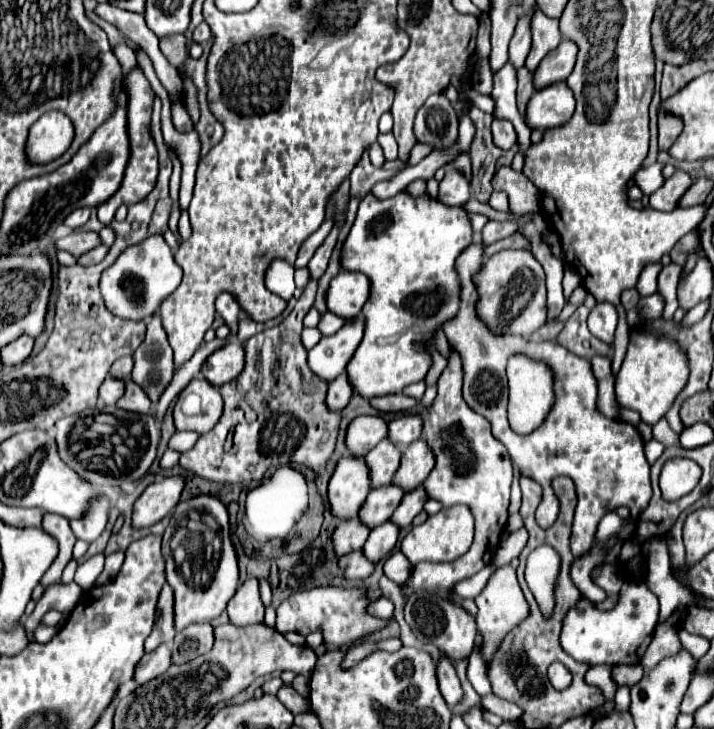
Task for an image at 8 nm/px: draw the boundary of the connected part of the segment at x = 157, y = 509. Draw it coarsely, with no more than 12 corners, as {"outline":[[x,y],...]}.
{"outline":[[184,480],[152,482],[134,504],[132,526],[160,522],[178,504]]}

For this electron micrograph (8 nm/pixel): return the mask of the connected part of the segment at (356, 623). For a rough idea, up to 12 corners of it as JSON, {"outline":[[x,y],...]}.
{"outline":[[314,588],[278,606],[276,630],[318,626],[336,648],[382,628],[364,588]]}

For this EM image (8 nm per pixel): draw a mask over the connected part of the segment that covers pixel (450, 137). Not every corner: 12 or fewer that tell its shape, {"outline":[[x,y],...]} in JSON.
{"outline":[[434,94],[418,110],[420,144],[442,150],[456,144],[453,103]]}

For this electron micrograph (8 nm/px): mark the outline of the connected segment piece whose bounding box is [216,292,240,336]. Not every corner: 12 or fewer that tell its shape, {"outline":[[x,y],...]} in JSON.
{"outline":[[222,292],[216,298],[216,312],[230,326],[238,326],[240,306],[234,296]]}

